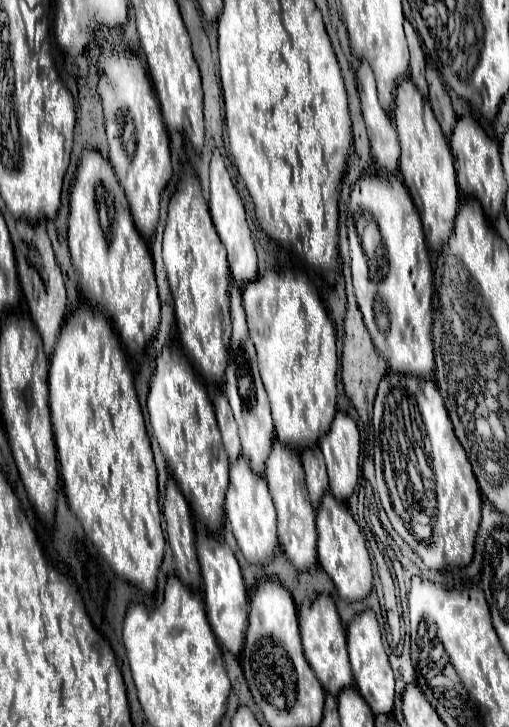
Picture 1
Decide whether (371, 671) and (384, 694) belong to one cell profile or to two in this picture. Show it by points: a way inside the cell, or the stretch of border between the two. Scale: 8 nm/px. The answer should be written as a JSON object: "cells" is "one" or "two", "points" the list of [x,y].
{"cells":"one","points":[[381,683]]}

